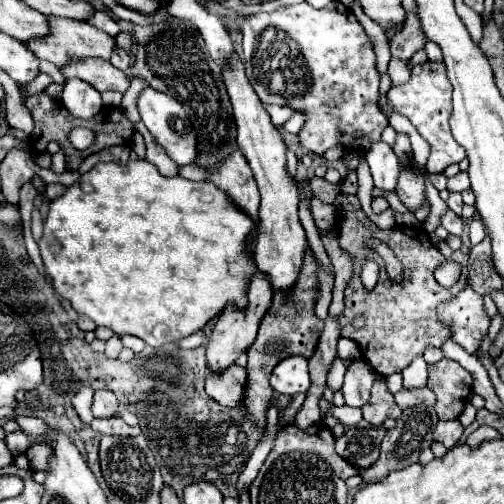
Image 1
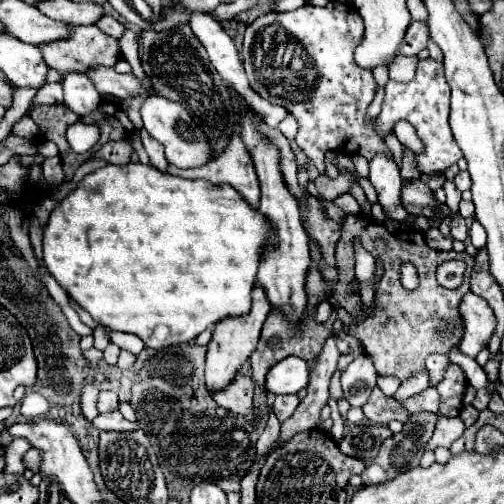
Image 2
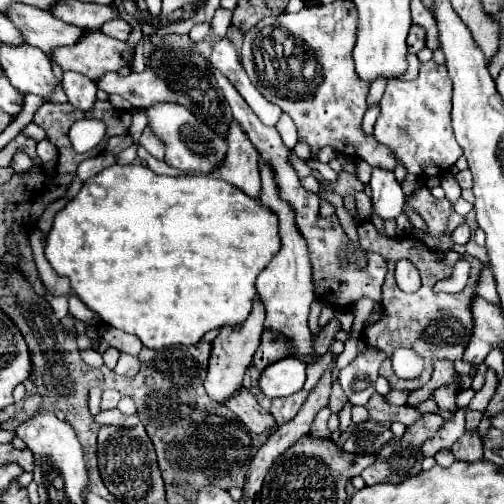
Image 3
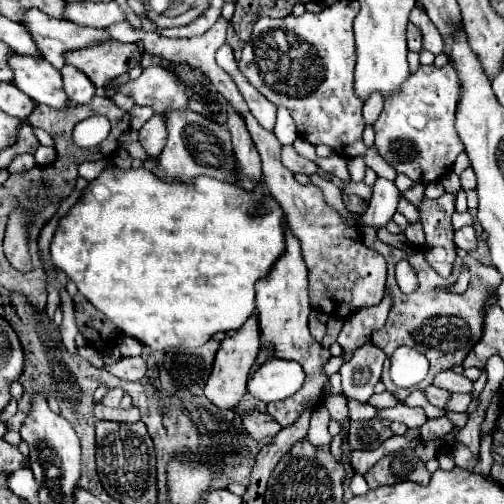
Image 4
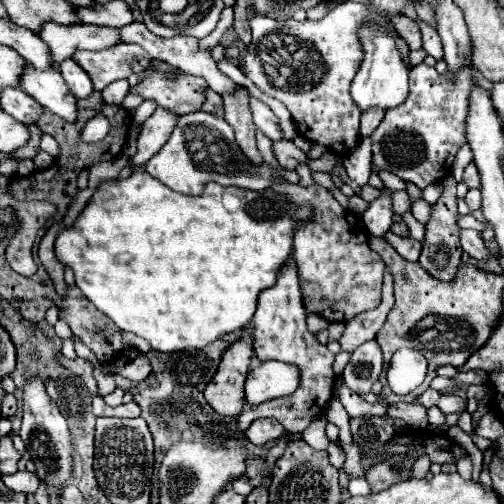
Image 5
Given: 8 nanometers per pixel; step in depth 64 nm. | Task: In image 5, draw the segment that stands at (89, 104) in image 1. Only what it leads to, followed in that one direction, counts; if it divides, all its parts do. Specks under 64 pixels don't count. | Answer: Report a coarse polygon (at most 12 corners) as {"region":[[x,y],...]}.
{"region":[[72,58],[58,66],[76,100],[94,92],[88,74]]}

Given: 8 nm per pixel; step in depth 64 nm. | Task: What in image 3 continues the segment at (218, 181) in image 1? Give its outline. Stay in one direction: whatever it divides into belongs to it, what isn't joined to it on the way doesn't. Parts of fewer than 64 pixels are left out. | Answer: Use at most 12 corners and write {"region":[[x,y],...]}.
{"region":[[236,122],[216,172],[250,198],[260,196],[258,152]]}

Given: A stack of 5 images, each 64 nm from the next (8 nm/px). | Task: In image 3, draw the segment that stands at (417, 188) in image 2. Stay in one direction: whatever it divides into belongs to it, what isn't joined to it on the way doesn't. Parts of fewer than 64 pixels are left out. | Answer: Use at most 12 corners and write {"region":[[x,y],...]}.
{"region":[[428,188],[414,190],[406,206],[424,218],[430,234],[444,234],[450,204]]}

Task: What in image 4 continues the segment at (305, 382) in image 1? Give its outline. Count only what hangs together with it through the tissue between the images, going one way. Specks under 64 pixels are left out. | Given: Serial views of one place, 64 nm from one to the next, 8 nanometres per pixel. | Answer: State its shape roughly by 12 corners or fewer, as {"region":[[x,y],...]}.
{"region":[[274,358],[248,380],[252,396],[284,400],[304,384],[294,360]]}

